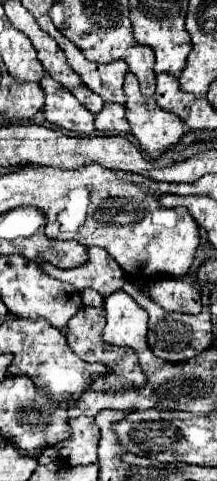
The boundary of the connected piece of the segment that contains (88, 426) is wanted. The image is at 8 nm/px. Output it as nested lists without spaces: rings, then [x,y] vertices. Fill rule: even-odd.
[[[79,417],[71,423],[73,435],[59,443],[57,449],[61,451],[61,459],[69,465],[89,465],[97,461],[97,441],[99,441],[99,429],[95,425],[95,419],[91,417]]]

